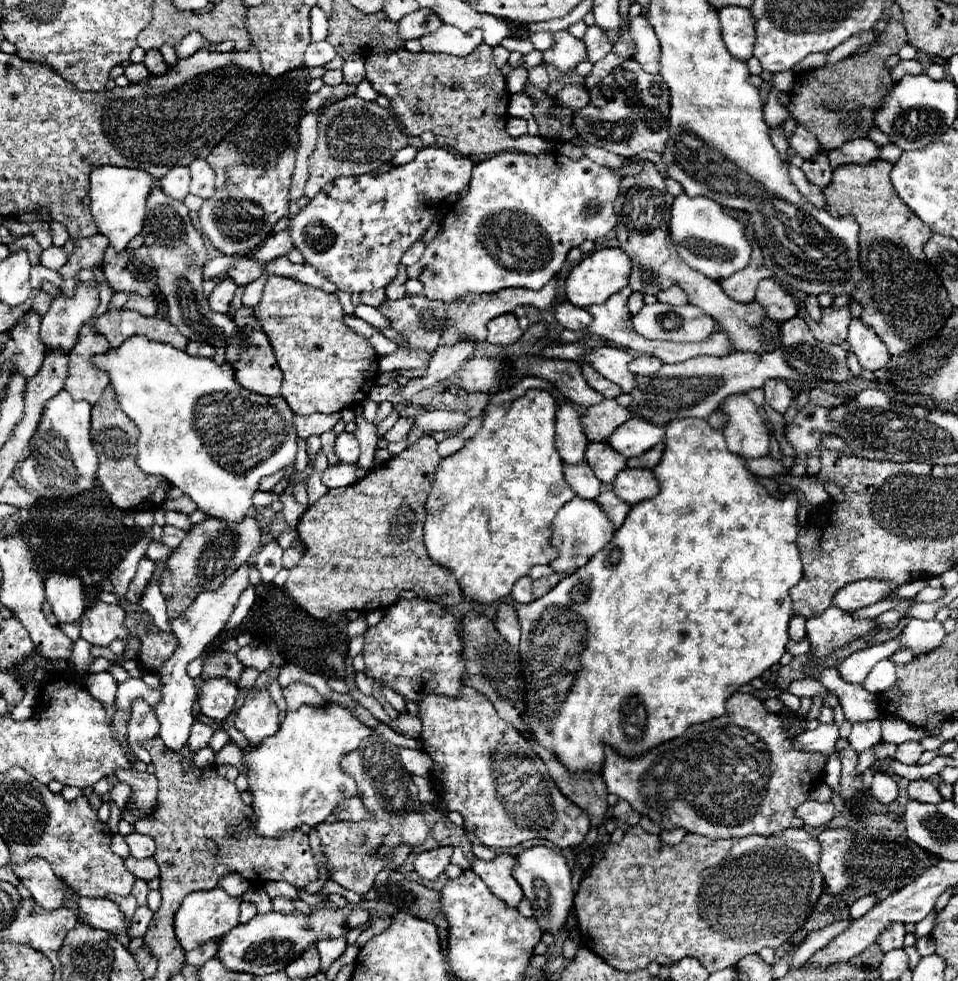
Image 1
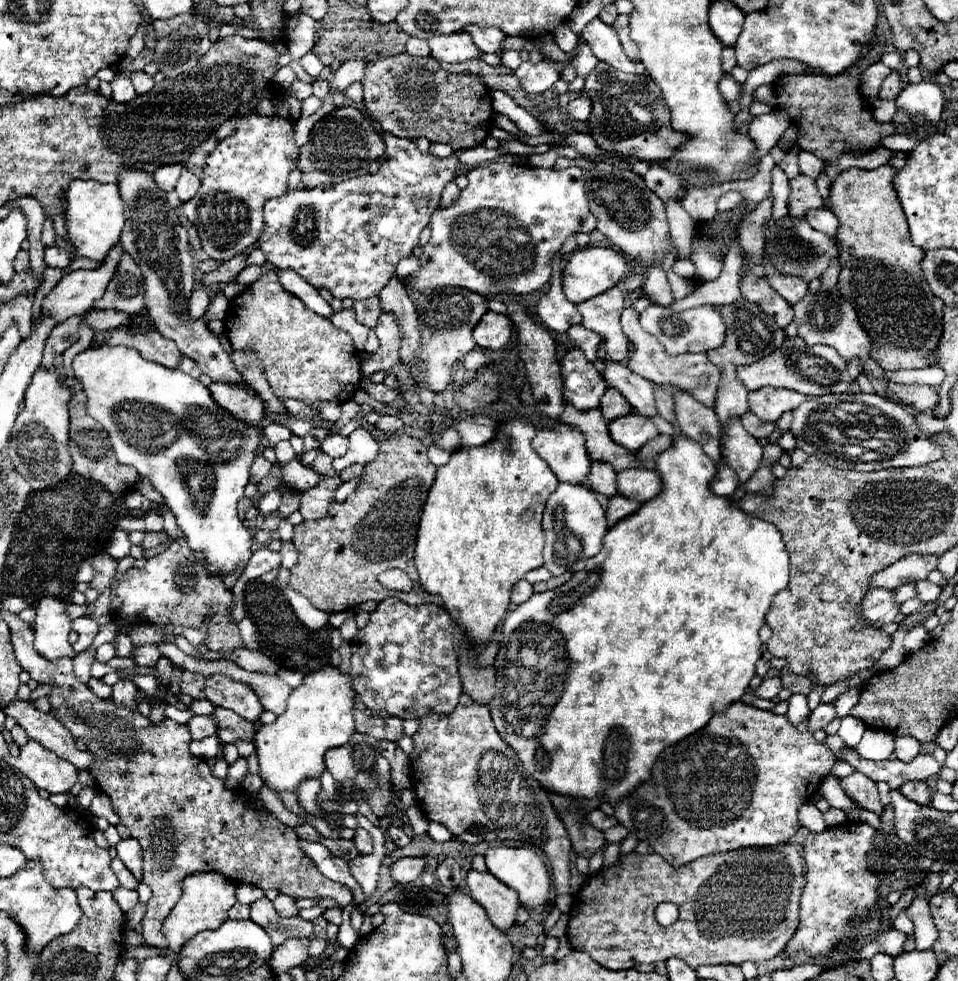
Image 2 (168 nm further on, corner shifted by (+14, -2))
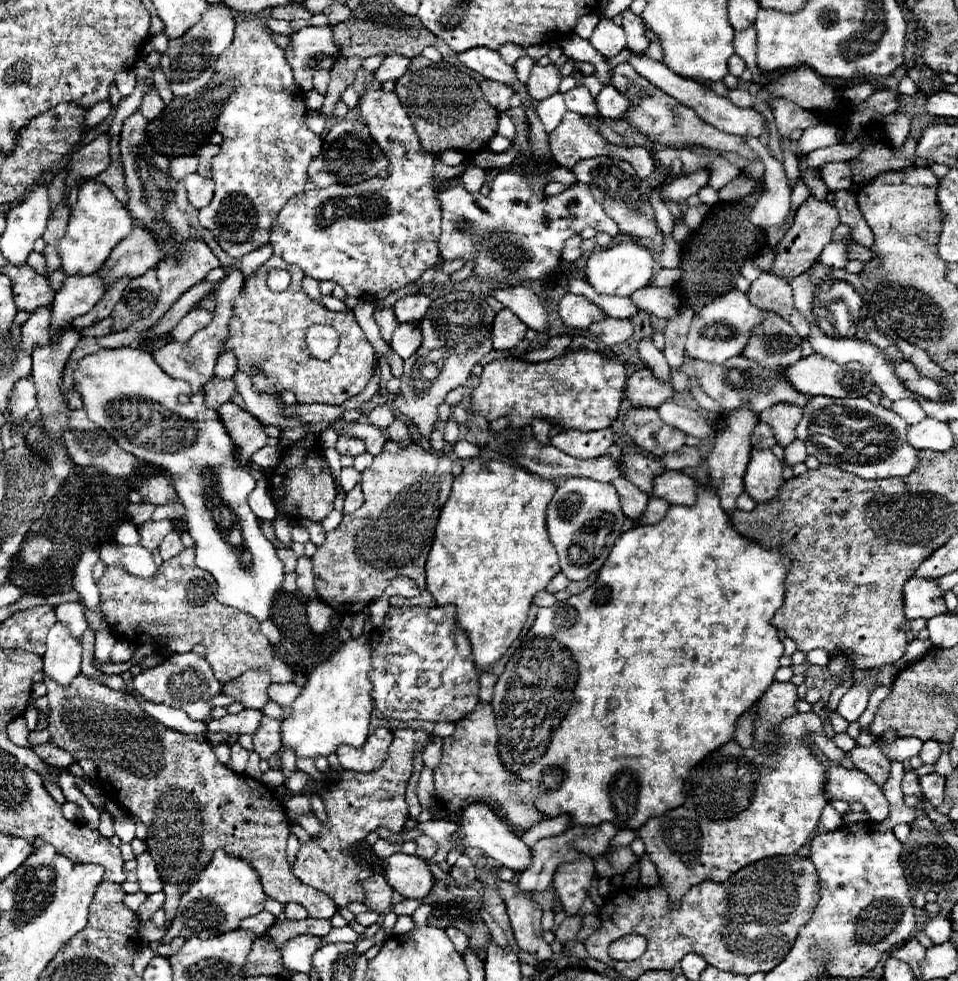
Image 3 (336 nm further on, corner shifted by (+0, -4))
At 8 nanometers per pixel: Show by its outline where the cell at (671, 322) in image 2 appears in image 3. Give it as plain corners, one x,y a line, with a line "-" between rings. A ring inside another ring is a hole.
733,288
731,292
723,294
721,298
713,300
711,304
703,306
691,324
691,330
687,334
687,342
685,342
685,350
691,358
703,360
703,362
715,362
715,364
723,364
725,360
739,356
743,352
743,348
749,342
749,336
753,334
753,330
767,318
765,310
759,310
757,306
753,306
747,298
747,294
739,292
737,288

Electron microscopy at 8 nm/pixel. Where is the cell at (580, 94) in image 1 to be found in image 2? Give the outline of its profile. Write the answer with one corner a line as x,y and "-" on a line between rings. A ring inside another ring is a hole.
579,96
567,104
567,114
573,120
587,120
589,112
591,112
591,100
585,96

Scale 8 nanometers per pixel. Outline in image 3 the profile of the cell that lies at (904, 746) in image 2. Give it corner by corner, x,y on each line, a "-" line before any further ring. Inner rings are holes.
927,740
923,744
923,750
919,752
919,758
923,760
923,764
935,764
939,756
941,756
941,744
935,740

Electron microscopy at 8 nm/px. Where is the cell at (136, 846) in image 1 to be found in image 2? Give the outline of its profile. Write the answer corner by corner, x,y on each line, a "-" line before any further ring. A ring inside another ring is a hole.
127,838
121,840
117,846
117,856
123,860
123,864
137,876
137,880
141,880
141,868
143,868
143,850
139,846
139,842
135,838

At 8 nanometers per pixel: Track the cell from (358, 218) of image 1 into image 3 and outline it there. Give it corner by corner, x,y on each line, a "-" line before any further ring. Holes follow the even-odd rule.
367,88
359,100
359,118
367,124
371,138
375,138
375,144
389,158
389,176
371,178
359,186
307,188
283,206
271,226
269,242
277,256
289,264
297,264
307,276
313,276
315,280
333,280
341,284
349,296
377,302
391,292
417,282
425,270
437,268
439,264
437,242
441,234
441,208
437,202
437,180
433,178
437,156
423,150
413,122
395,92

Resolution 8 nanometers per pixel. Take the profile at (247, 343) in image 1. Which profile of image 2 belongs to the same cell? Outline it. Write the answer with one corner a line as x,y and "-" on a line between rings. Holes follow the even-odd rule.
239,378
237,382
213,382
209,386
215,402
229,410
235,418
245,420
249,424
259,424
265,412
263,400
253,392
253,388

